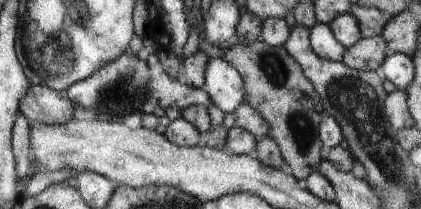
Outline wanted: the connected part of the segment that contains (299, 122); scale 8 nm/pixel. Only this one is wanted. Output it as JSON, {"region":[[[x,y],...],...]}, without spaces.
{"region":[[[256,40],[250,44],[235,41],[223,58],[243,76],[246,82],[244,102],[256,109],[268,123],[269,135],[280,147],[286,170],[294,171],[293,175],[303,183],[323,161],[324,147],[319,137],[319,125],[325,110],[315,85],[284,47],[273,48],[264,41]]]}

